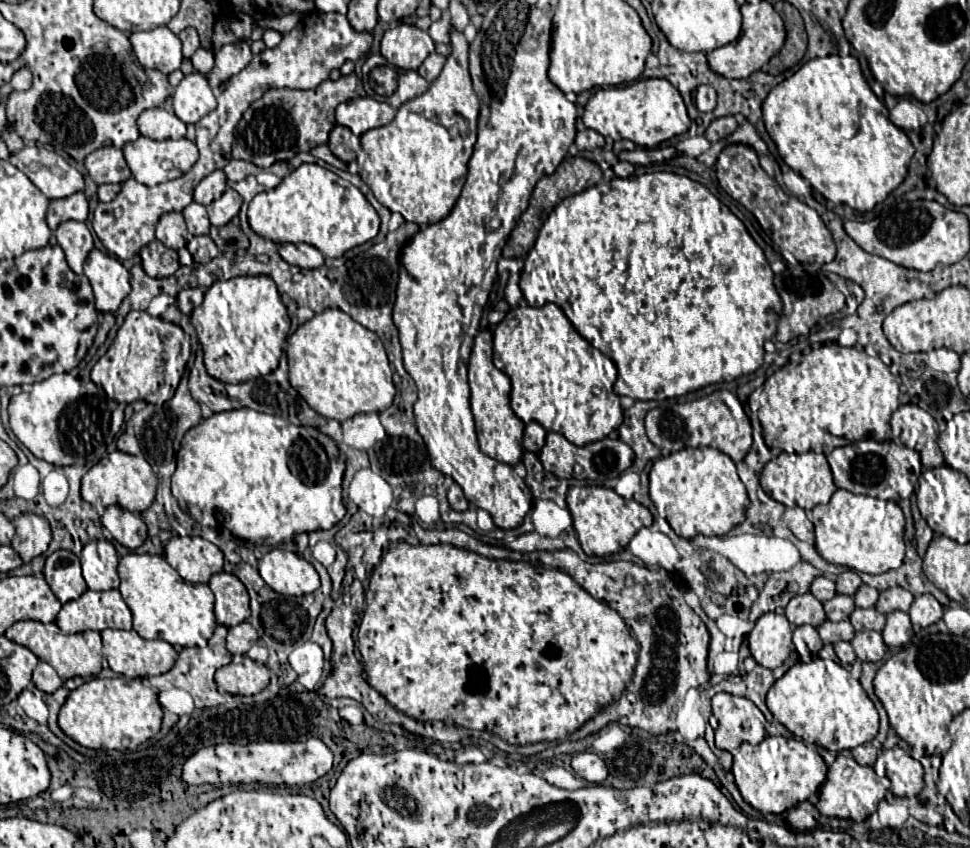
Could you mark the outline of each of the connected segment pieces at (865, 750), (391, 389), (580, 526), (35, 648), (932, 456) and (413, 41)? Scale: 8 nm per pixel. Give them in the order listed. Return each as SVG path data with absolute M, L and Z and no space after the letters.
M867 742L867 744L861 744L861 746L853 748L853 750L851 750L851 754L853 754L853 758L855 758L859 764L873 766L873 764L875 764L875 760L877 760L879 750L877 750L871 742Z
M327 308L301 324L287 340L289 380L321 416L345 422L361 412L383 412L397 390L381 338L339 308Z
M571 486L567 492L567 508L573 516L573 526L583 552L597 558L619 554L641 528L649 528L653 524L653 516L643 504L625 500L615 490L603 486Z
M21 620L15 622L5 636L17 644L27 646L39 660L51 664L55 668L55 672L67 680L67 678L75 678L75 676L97 676L101 672L101 634L99 632L81 632L81 634L61 634L61 632L49 632L45 624L35 622L35 620Z
M915 404L899 406L891 416L891 440L895 444L905 444L921 454L921 464L925 468L943 466L943 454L937 446L939 428L933 416Z
M397 24L385 30L381 38L381 54L389 64L403 70L417 70L433 50L431 36L413 24Z

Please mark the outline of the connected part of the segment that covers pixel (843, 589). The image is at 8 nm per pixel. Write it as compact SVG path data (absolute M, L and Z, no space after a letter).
M845 570L843 574L837 576L835 580L835 586L837 586L837 594L847 594L847 596L853 596L855 590L861 586L861 578L857 576L857 572L853 570Z

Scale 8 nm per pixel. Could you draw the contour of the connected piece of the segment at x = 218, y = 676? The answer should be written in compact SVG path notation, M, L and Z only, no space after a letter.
M241 656L215 672L215 682L217 682L219 690L223 688L229 694L253 696L253 694L261 692L269 681L269 668L247 656Z

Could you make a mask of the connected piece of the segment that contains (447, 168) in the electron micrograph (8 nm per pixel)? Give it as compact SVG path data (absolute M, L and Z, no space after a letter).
M451 30L451 46L453 46L453 52L447 58L443 72L431 82L429 90L405 102L397 110L393 122L389 122L387 126L365 132L361 136L361 150L357 153L359 174L373 190L375 198L383 206L387 206L391 212L399 212L407 222L415 222L415 224L433 224L443 220L451 212L451 208L455 206L461 194L463 178L467 174L467 162L471 158L475 138L477 138L475 132L477 132L477 116L479 116L479 98L471 86L469 44L463 34Z

